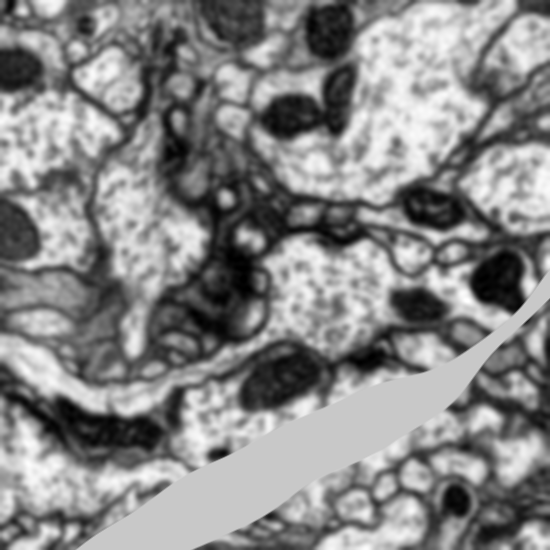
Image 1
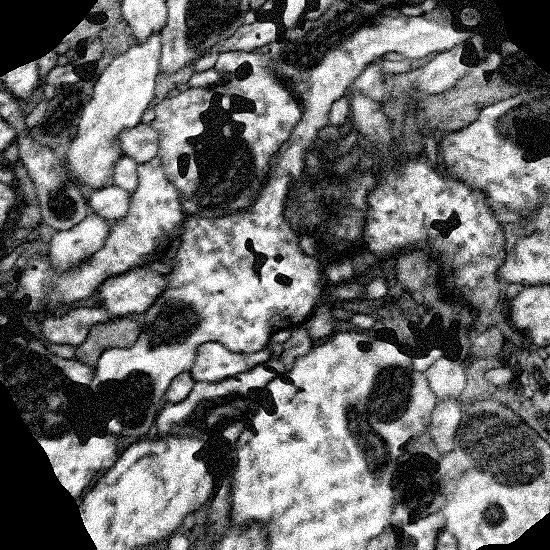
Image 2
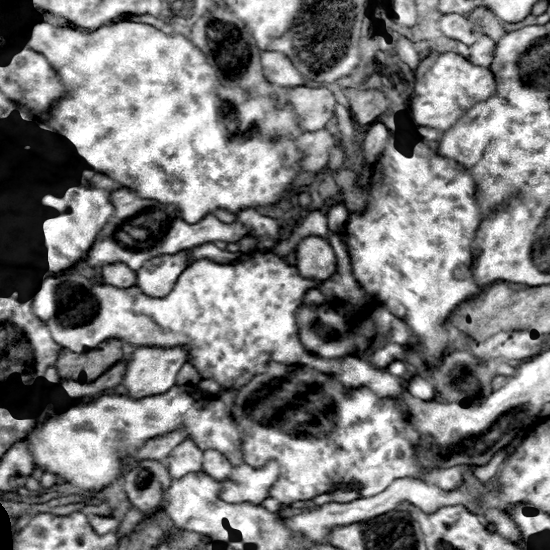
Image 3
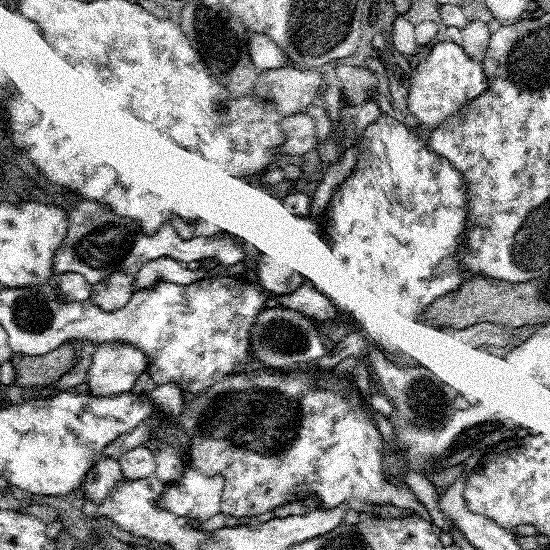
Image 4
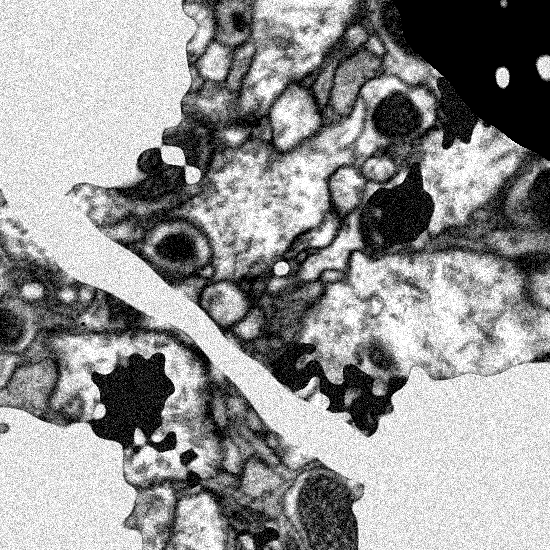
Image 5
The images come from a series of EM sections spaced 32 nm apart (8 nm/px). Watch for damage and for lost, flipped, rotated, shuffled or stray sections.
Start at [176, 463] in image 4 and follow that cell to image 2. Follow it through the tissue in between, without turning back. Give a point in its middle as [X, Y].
[125, 175]

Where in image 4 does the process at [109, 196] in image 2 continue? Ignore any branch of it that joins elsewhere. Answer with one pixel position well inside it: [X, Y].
[138, 463]

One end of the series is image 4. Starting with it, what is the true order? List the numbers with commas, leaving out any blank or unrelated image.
4, 5, 3, 1, 2

